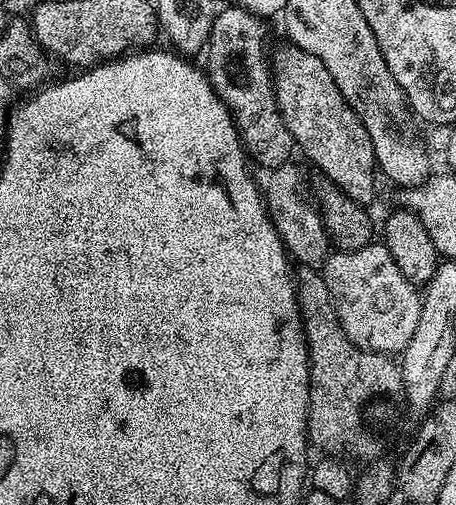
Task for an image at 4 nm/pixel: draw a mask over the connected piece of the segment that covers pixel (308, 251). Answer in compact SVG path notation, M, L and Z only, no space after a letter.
M291 162L282 164L278 168L269 169L267 176L270 177L267 178L266 184L264 180L266 212L270 216L276 234L280 234L287 253L295 261L298 259L299 265L307 268L318 268L325 264L326 257L332 251L330 235L326 232L321 211L316 207L315 201L313 204L306 197L306 184L302 181L302 172L296 164Z

